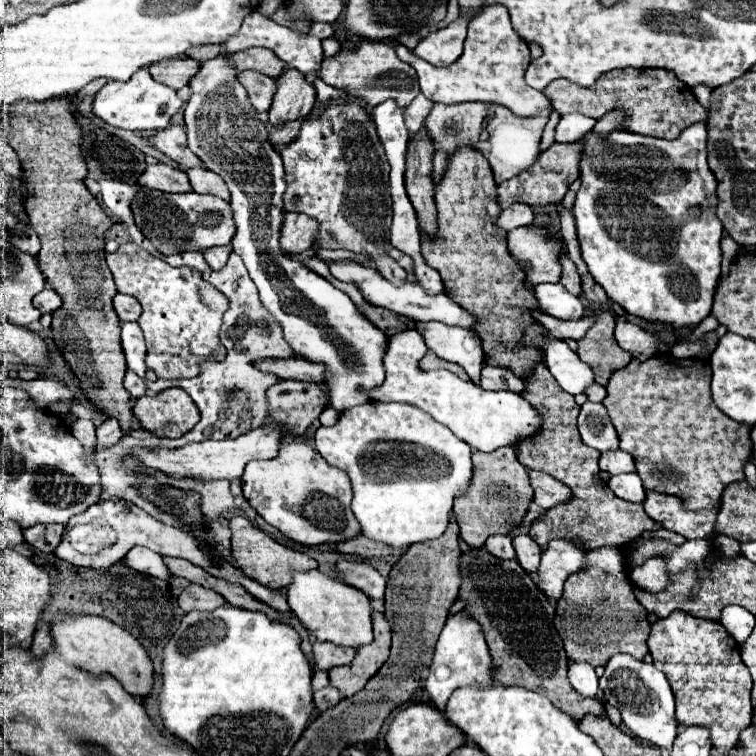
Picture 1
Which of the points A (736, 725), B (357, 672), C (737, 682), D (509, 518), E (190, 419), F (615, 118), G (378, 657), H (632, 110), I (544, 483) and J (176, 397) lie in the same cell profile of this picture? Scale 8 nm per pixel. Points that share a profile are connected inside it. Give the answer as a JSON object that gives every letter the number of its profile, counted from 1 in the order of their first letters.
{"A":1,"B":2,"C":1,"D":3,"E":4,"F":5,"G":2,"H":6,"I":7,"J":4}

